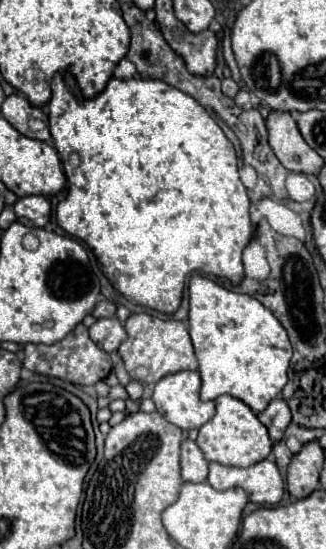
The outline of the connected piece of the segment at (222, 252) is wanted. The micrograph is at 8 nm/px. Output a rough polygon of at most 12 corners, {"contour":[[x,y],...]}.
{"contour":[[51,81],[59,227],[129,301],[239,285],[231,141],[187,93]]}

